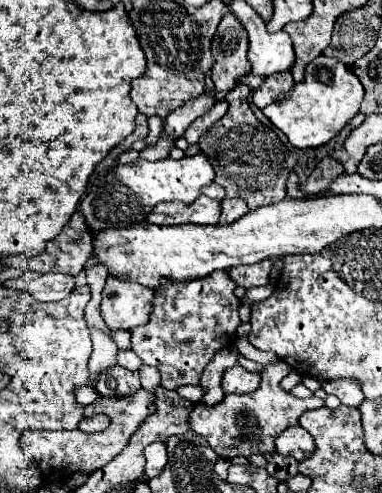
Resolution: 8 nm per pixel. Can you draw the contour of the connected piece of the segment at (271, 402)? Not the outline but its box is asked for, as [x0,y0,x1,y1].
[191,362,323,458]

